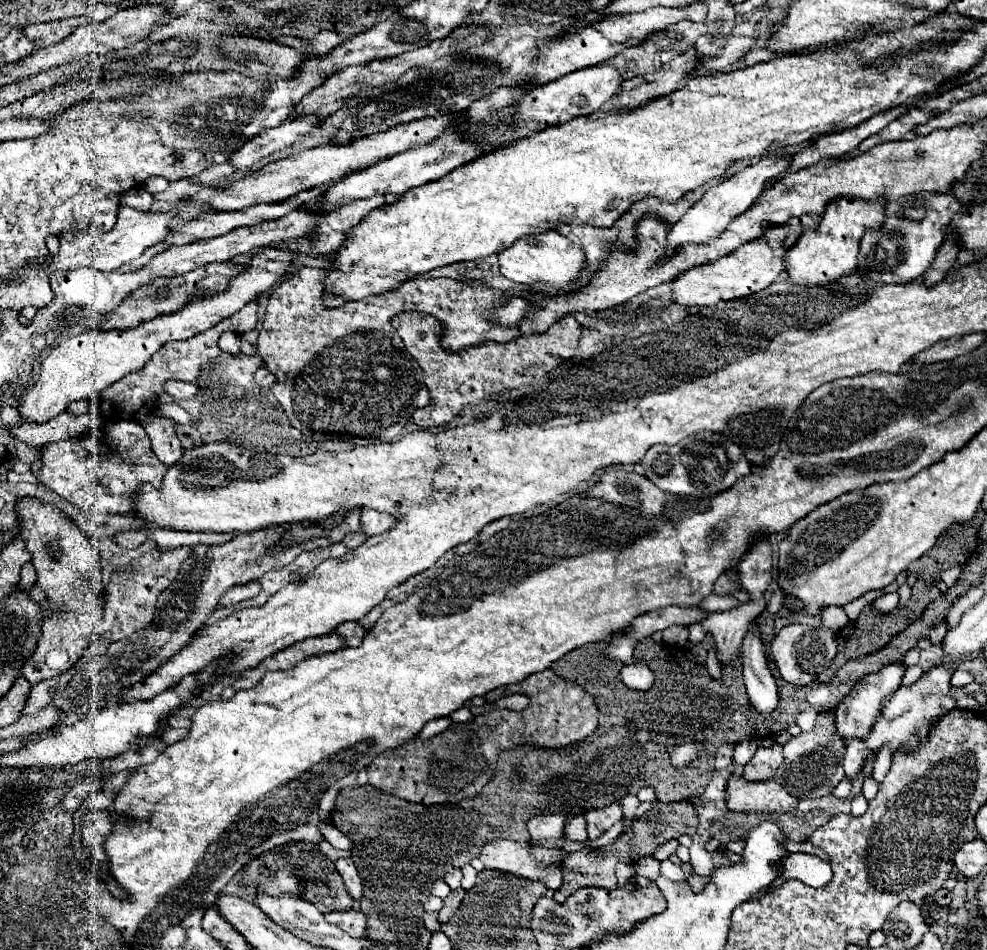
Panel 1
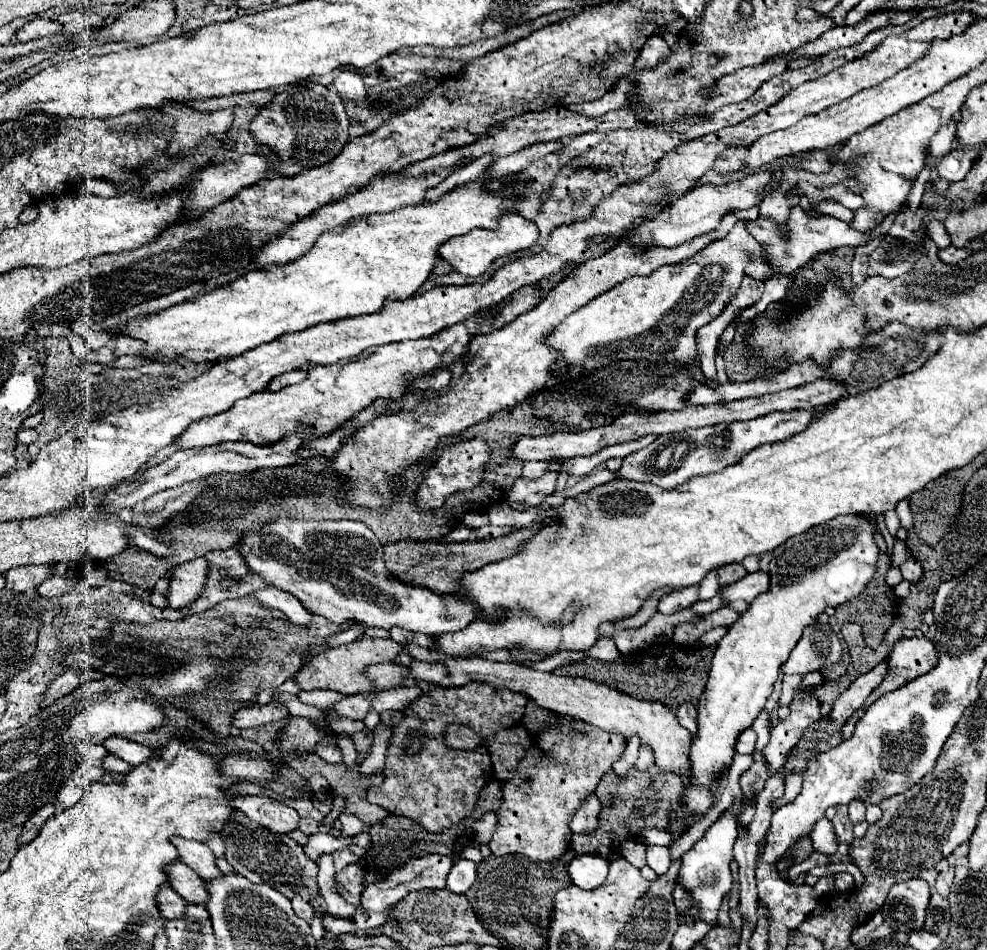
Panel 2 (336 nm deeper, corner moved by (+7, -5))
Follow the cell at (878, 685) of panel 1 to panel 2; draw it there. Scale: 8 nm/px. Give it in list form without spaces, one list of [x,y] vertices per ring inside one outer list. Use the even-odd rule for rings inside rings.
[[[899,639],[887,661],[885,679],[895,679],[895,689],[913,681],[917,675],[935,667],[937,653],[931,641],[923,639]]]

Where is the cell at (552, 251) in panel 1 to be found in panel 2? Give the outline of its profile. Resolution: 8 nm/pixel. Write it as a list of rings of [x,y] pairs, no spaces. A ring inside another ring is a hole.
[[[507,213],[501,217],[499,221],[499,229],[497,231],[485,231],[485,229],[475,229],[463,237],[453,237],[451,241],[443,243],[439,249],[439,255],[449,261],[459,273],[469,275],[469,277],[481,277],[485,271],[491,269],[491,265],[495,263],[495,259],[499,257],[507,257],[507,255],[515,255],[519,251],[527,251],[531,249],[535,243],[539,241],[539,231],[537,225],[529,219],[523,219],[517,213]]]

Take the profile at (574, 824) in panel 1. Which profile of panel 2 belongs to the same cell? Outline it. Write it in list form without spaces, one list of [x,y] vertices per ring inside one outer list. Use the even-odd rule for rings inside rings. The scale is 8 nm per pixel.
[[[561,717],[561,727],[551,727],[539,737],[533,739],[533,747],[527,751],[523,763],[517,767],[513,779],[503,783],[503,805],[499,811],[499,825],[495,829],[495,837],[489,843],[489,849],[495,857],[503,857],[509,853],[521,853],[531,861],[557,861],[567,853],[571,845],[573,831],[569,827],[573,815],[583,805],[583,801],[595,793],[599,779],[611,769],[617,757],[625,749],[625,741],[619,735],[611,735],[607,731],[595,729],[593,725],[585,725],[581,721],[573,721],[571,717]]]

